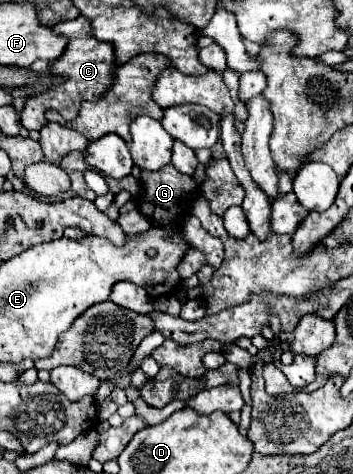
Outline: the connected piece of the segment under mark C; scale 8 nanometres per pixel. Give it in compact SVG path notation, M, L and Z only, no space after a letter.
M77 17L73 21L57 23L53 27L53 31L57 35L65 35L69 39L63 55L59 59L55 59L49 67L51 77L63 77L63 81L59 85L51 85L47 91L29 95L25 99L25 105L23 105L23 111L21 111L21 121L23 121L25 129L41 129L45 125L45 111L49 111L49 109L61 113L63 119L73 121L79 113L79 107L81 107L83 99L85 101L95 101L111 85L111 75L113 75L113 69L115 69L113 47L111 47L111 43L101 43L93 37L91 25L85 17Z

